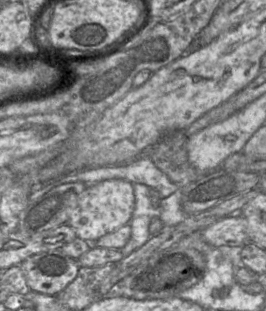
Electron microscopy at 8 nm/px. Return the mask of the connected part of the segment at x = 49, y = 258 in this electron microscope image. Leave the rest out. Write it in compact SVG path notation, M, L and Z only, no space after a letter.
M60 249L38 253L20 265L30 291L57 295L77 276L81 268L77 259Z

